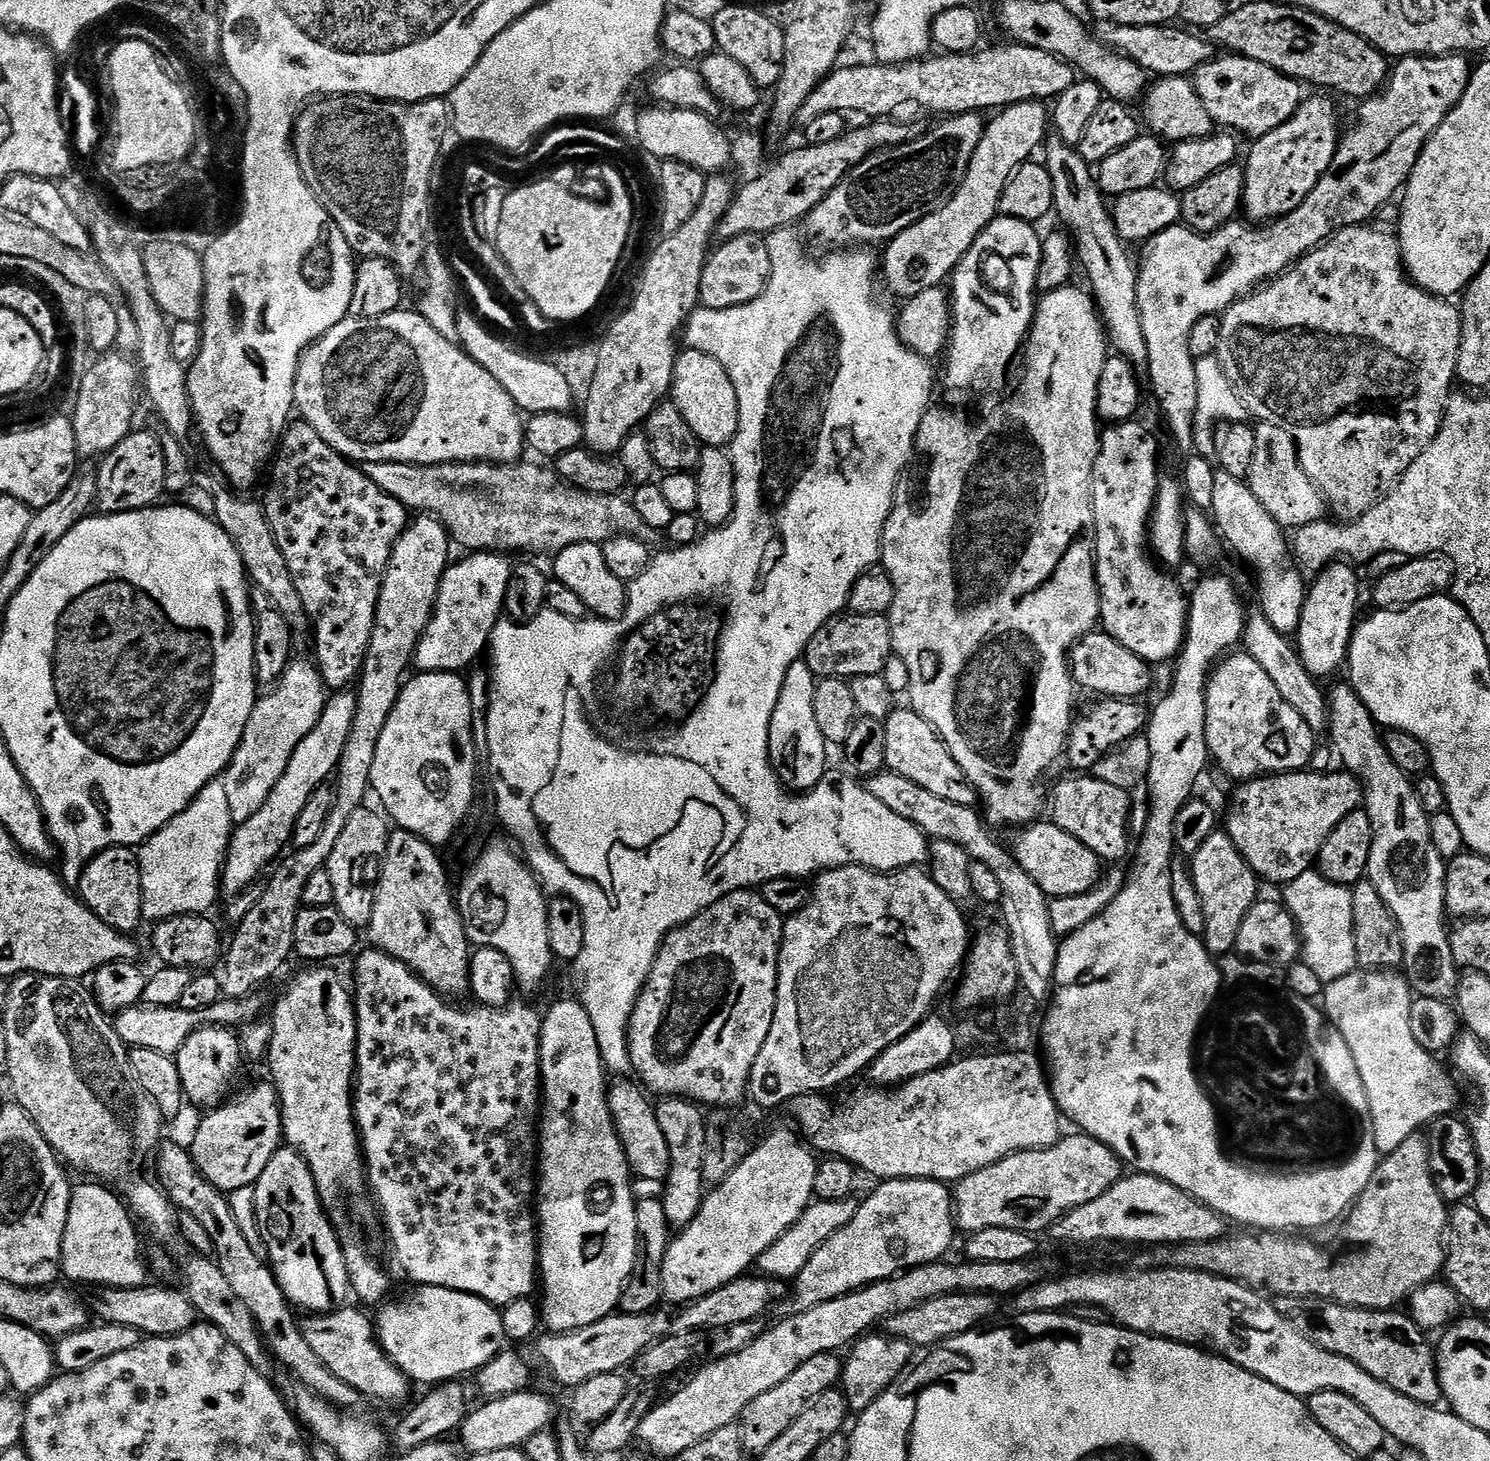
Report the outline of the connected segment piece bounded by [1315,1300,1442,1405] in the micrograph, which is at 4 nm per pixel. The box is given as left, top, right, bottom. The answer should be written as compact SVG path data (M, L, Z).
M1326 1300L1315 1305L1316 1316L1320 1319L1322 1327L1328 1331L1328 1336L1332 1339L1330 1343L1331 1351L1337 1352L1339 1356L1350 1358L1366 1374L1374 1374L1378 1382L1386 1382L1398 1394L1406 1394L1406 1398L1414 1398L1414 1402L1423 1404L1439 1405L1442 1400L1440 1391L1440 1379L1436 1369L1436 1353L1433 1341L1428 1341L1425 1329L1419 1328L1411 1315L1400 1313L1400 1310L1370 1310L1369 1308L1355 1308L1350 1304L1338 1304L1334 1300Z

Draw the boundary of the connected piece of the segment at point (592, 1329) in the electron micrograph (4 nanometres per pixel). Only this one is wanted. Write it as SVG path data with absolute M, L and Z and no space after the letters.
M653 1310L642 1314L617 1311L578 1330L549 1331L548 1336L541 1335L535 1341L536 1352L540 1355L541 1362L548 1367L549 1374L558 1383L565 1384L565 1389L571 1390L586 1382L586 1378L594 1378L594 1374L610 1374L627 1369L643 1348L647 1348L655 1340L663 1340L665 1336L673 1335L671 1314L660 1311Z

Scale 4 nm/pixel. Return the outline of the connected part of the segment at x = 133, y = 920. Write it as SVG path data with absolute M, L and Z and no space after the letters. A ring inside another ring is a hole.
M113 846L104 848L84 867L78 879L78 895L85 906L106 926L125 934L135 933L135 928L144 920L142 902L142 874L140 873L139 855L131 847Z

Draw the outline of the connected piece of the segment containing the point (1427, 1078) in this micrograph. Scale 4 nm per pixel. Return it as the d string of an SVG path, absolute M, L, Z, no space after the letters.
M1357 970L1331 981L1323 989L1323 1011L1332 1027L1340 1031L1342 1038L1346 1038L1350 1054L1354 1054L1354 1066L1358 1066L1358 1074L1362 1074L1366 1102L1370 1102L1374 1142L1380 1154L1398 1150L1398 1146L1402 1146L1408 1136L1417 1135L1418 1130L1440 1116L1455 1113L1460 1104L1460 1092L1456 1089L1457 1077L1447 1067L1444 1069L1433 1053L1418 1046L1418 1042L1414 1042L1414 1034L1410 1034L1410 1006L1413 999L1411 984L1403 975L1392 970Z

